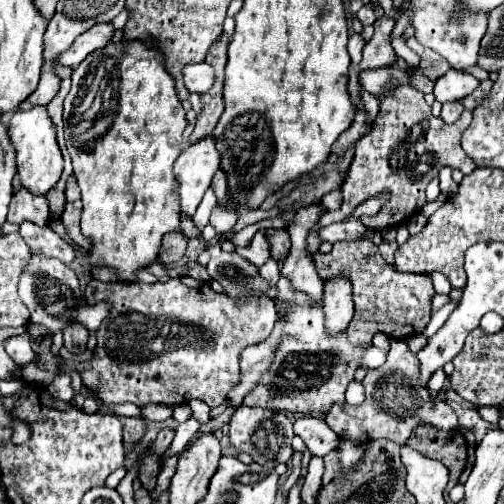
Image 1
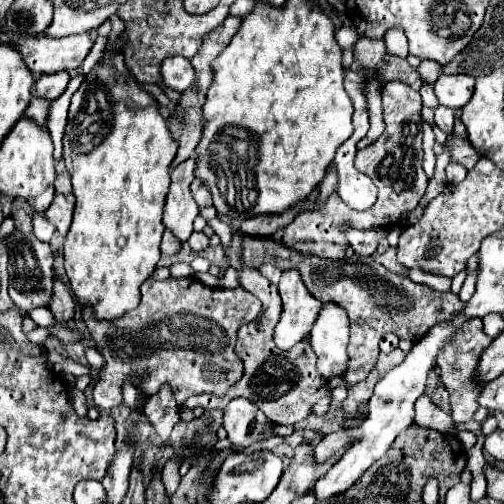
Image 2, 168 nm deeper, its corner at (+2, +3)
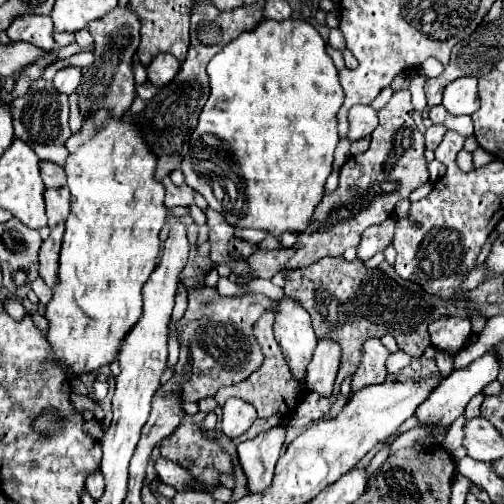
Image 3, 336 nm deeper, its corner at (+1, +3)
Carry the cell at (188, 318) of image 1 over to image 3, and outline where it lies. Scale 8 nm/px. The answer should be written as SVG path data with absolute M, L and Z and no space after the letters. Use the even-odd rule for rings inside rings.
M208 286L188 292L188 310L180 318L180 322L176 324L176 330L182 336L180 346L186 346L188 352L192 354L192 376L190 376L188 384L184 384L184 392L182 392L184 402L198 402L206 396L214 396L218 388L232 386L232 384L248 378L256 368L260 368L264 356L260 352L258 342L254 340L252 324L266 310L276 312L278 304L274 300L270 300L268 296L264 296L264 294L248 294L248 296L240 296L240 298L228 298L228 296L220 296L216 288L208 288Z

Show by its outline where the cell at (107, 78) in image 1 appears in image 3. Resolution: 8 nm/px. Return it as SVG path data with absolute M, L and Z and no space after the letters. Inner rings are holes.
M96 112L96 116L84 116L82 128L80 132L72 134L66 140L66 148L68 148L68 160L64 164L66 176L68 176L68 188L72 194L72 210L70 216L66 220L66 232L64 232L64 240L62 240L62 250L60 250L60 284L54 290L52 300L46 304L46 318L50 322L50 332L48 332L48 342L54 350L54 360L64 368L68 366L74 374L86 374L92 372L104 364L112 364L118 356L120 350L120 342L124 340L124 336L128 334L128 330L138 322L138 318L142 316L142 286L148 280L148 276L154 272L156 268L156 258L160 254L160 230L166 222L166 206L164 206L164 194L166 188L162 182L158 182L154 178L156 172L156 156L152 156L152 152L148 152L148 148L144 148L144 138L142 138L142 128L136 128L132 124L132 118L126 120L124 116L120 116L120 120L116 120L116 116L108 116L106 112Z

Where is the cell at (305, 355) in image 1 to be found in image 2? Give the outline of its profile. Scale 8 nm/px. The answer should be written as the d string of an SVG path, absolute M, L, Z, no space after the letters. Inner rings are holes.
M235 232L231 244L225 248L225 256L229 258L229 266L239 272L239 286L245 288L247 292L251 292L253 296L257 296L263 304L261 316L253 324L247 324L239 330L239 340L237 340L235 352L245 364L245 374L223 396L197 394L197 396L191 396L185 402L185 406L191 410L195 406L203 406L209 412L223 410L231 398L243 396L243 398L249 398L273 424L295 424L295 422L301 422L303 418L307 418L311 406L327 394L327 388L325 388L327 382L319 380L319 376L315 372L315 352L311 352L309 338L303 340L303 344L299 344L287 352L283 352L275 346L273 328L279 322L279 292L277 292L277 286L271 284L265 276L261 276L257 268L245 266L241 262L241 250L243 250L241 240L243 240L241 232Z

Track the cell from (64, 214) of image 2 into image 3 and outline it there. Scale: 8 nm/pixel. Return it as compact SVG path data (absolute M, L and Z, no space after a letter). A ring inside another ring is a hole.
M48 188L44 192L46 212L48 212L48 226L54 228L58 222L64 222L70 212L70 192L68 188Z

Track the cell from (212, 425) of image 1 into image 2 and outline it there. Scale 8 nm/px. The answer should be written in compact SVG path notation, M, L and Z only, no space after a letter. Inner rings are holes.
M169 460L169 462L165 464L165 470L163 470L163 484L165 484L167 496L171 496L171 494L177 490L179 480L181 480L181 476L179 476L179 466L177 466L175 460Z

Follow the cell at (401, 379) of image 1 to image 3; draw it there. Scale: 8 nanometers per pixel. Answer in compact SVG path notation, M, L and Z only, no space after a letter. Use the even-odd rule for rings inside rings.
M370 338L364 344L364 356L362 362L356 370L356 376L352 378L352 392L358 392L360 388L368 386L368 384L380 384L386 378L386 360L390 356L390 350L378 340L378 338Z

